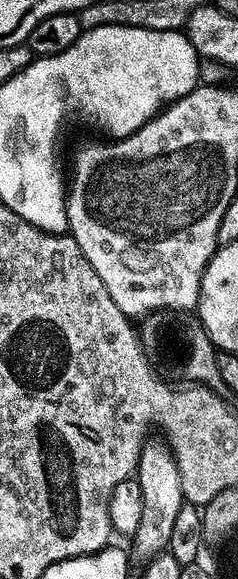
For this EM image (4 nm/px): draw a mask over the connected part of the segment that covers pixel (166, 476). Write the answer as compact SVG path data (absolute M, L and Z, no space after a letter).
M149 440L145 442L138 471L138 481L142 484L142 501L146 503L146 509L142 511L142 524L139 525L138 532L134 535L134 543L136 542L137 556L144 558L143 560L157 558L168 550L170 536L174 536L174 523L178 520L178 512L182 512L182 508L186 505L182 492L182 476L178 472L178 460L167 441L159 441Z

